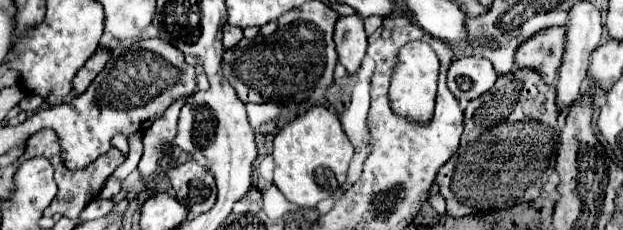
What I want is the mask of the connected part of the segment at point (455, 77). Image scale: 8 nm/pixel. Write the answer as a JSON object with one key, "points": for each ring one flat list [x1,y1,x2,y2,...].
{"points":[[478,55,460,57,450,65,448,89,456,99,470,101,486,93,496,83,496,79,498,75,488,59]]}

